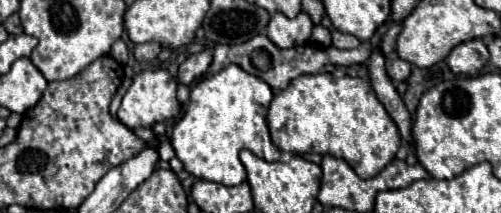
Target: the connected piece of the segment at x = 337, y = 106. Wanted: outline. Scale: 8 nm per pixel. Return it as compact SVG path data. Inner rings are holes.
M317 73L317 75L301 75L289 83L287 89L279 91L267 113L267 125L271 133L271 141L281 149L289 153L319 153L319 155L333 155L343 157L359 177L369 179L377 175L387 163L393 161L401 135L377 95L373 93L371 85L361 77L339 77L335 79L331 73Z

